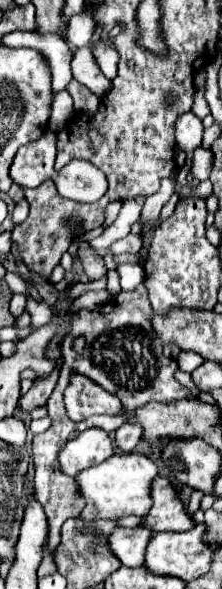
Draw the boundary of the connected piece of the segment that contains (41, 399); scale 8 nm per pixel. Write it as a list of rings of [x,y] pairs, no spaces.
[[[53,369],[47,377],[35,379],[33,387],[19,401],[21,409],[31,411],[31,409],[35,409],[39,405],[45,405],[47,399],[49,399],[49,395],[51,395],[51,391],[53,391],[53,387],[55,387],[55,383],[57,383],[57,377],[59,377],[59,369]]]

